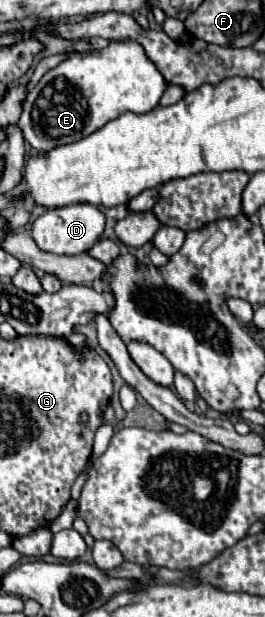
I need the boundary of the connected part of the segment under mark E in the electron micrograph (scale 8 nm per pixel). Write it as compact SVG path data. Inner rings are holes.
M131 40L111 42L107 48L97 52L73 54L57 68L49 70L27 94L17 126L21 128L23 138L37 152L45 154L57 146L65 146L93 134L125 112L151 112L159 104L165 88L163 76L157 72L155 64L149 62L141 44ZM57 82L61 82L63 90L55 90Z

